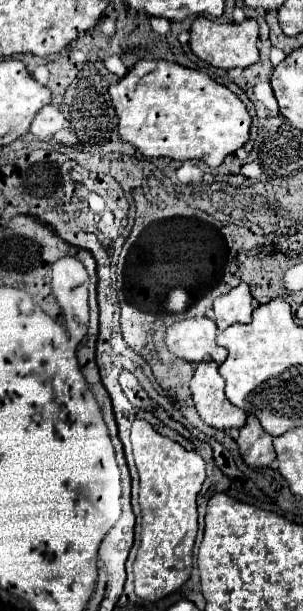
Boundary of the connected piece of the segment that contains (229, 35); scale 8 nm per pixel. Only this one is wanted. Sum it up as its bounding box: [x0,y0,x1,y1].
[189,17,259,69]

